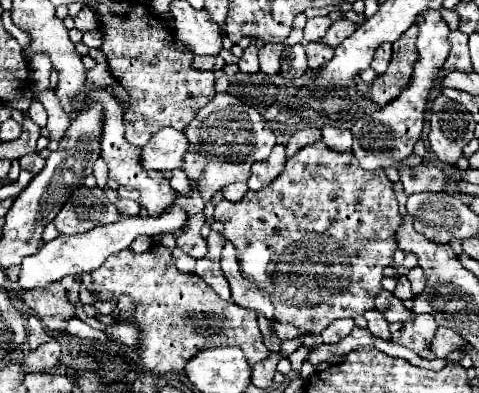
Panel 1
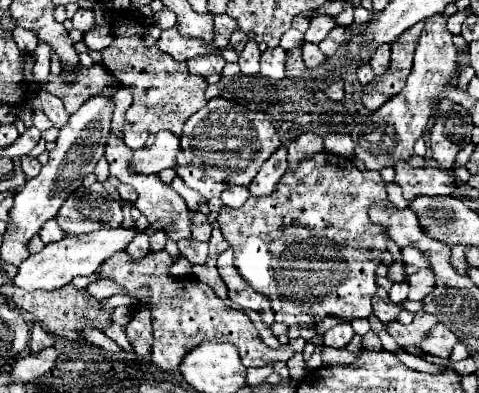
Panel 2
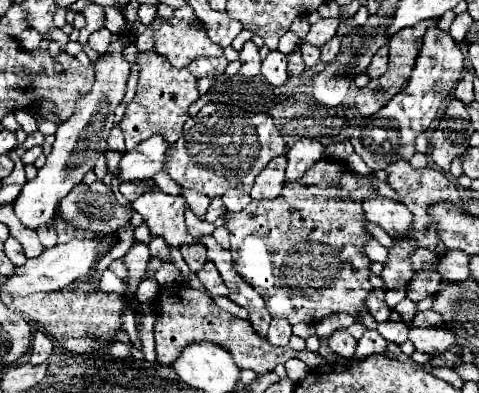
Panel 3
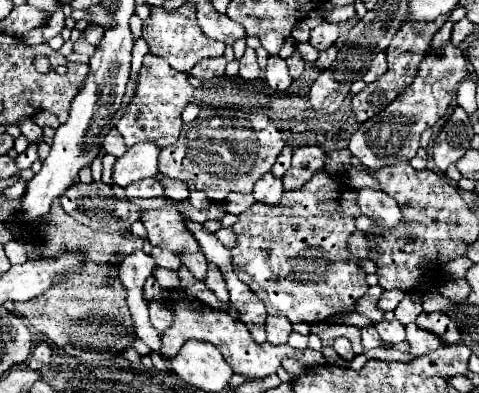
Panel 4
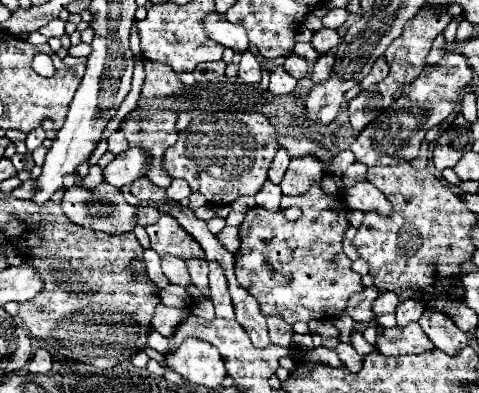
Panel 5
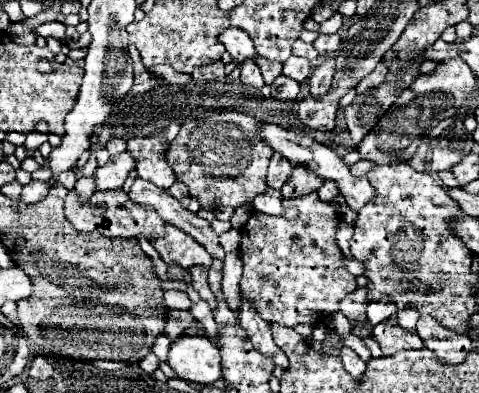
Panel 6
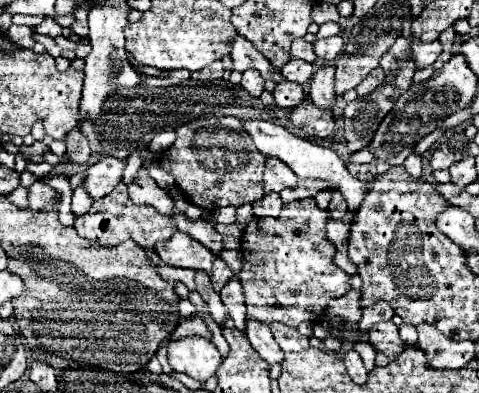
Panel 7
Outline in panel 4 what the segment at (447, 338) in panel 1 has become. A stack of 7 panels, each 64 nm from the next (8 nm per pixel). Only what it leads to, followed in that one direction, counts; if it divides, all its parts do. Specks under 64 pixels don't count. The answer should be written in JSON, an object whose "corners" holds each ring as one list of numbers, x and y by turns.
{"corners":[[410,322,406,326,406,342,410,344,410,354,412,356,422,356,422,354,428,354,428,352,442,346,442,342,436,334,418,328,414,322]]}

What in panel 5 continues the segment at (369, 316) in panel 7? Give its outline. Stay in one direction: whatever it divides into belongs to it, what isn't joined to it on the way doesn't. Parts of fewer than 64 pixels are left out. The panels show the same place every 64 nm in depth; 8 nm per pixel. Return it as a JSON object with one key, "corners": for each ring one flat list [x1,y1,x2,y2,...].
{"corners":[[386,292,382,296,378,296,372,304,372,312,374,316,382,316,382,314,394,314,398,306,398,296,394,296,392,292]]}

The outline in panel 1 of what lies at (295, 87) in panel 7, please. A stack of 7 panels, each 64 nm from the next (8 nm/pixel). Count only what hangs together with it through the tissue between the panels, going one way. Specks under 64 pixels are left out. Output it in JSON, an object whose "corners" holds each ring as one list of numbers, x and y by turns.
{"corners":[[266,44,260,48,260,70,264,74,278,74,280,72,280,60,282,60,284,44]]}

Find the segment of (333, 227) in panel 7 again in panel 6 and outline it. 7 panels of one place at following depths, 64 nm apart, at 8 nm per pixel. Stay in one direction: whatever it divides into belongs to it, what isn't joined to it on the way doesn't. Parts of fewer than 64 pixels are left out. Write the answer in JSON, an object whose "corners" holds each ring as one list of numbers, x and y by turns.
{"corners":[[340,222,340,224,338,224,338,230,336,230,336,244,340,246,342,254,346,254,347,258,352,259,350,238,352,238,352,226,346,224,346,222]]}

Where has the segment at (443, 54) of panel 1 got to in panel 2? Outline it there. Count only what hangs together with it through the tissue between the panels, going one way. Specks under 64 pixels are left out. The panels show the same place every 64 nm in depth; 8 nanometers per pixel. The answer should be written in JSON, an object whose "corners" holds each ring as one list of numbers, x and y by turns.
{"corners":[[442,14,430,16,416,46,414,66,402,92,366,116,366,122,354,126,352,142,356,148,356,158,362,160,368,170,382,170,384,166,394,166,396,162,408,160,414,154,414,142,422,136,430,116,434,114,434,100,442,98,456,72,458,50,452,42,452,34,446,28,446,20]]}

